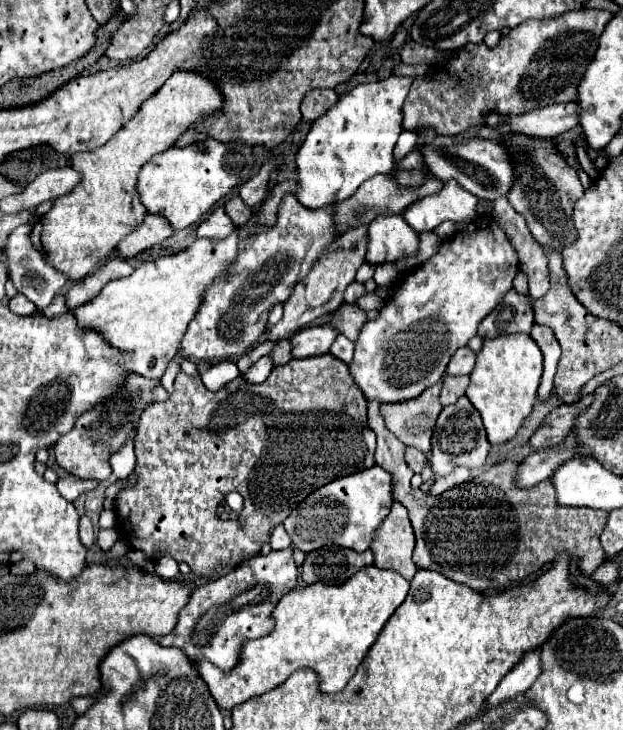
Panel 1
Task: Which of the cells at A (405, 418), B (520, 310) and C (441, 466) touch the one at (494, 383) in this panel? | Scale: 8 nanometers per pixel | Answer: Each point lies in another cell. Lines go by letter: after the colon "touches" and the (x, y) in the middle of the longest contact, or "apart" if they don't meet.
A: apart
B: touches (505, 334)
C: touches (480, 417)

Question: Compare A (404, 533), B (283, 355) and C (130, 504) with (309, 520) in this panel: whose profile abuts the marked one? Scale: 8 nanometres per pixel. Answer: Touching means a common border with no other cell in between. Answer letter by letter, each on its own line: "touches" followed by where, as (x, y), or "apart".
A: touches (380, 524)
B: apart
C: touches (325, 485)

